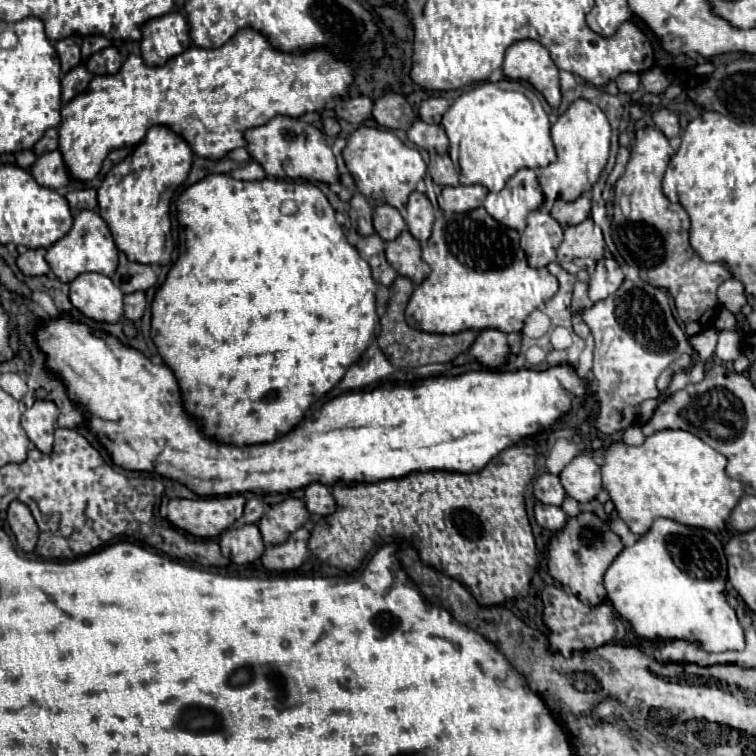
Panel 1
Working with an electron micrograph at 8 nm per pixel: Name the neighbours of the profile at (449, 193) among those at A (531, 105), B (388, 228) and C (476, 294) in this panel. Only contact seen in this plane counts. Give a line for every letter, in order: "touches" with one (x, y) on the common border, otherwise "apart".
A: touches (479, 184)
B: apart
C: touches (463, 211)

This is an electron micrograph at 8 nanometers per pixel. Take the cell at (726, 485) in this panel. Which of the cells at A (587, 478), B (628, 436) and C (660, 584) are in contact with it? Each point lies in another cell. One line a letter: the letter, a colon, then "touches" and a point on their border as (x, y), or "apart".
A: touches (601, 475)
B: touches (632, 445)
C: touches (680, 523)

